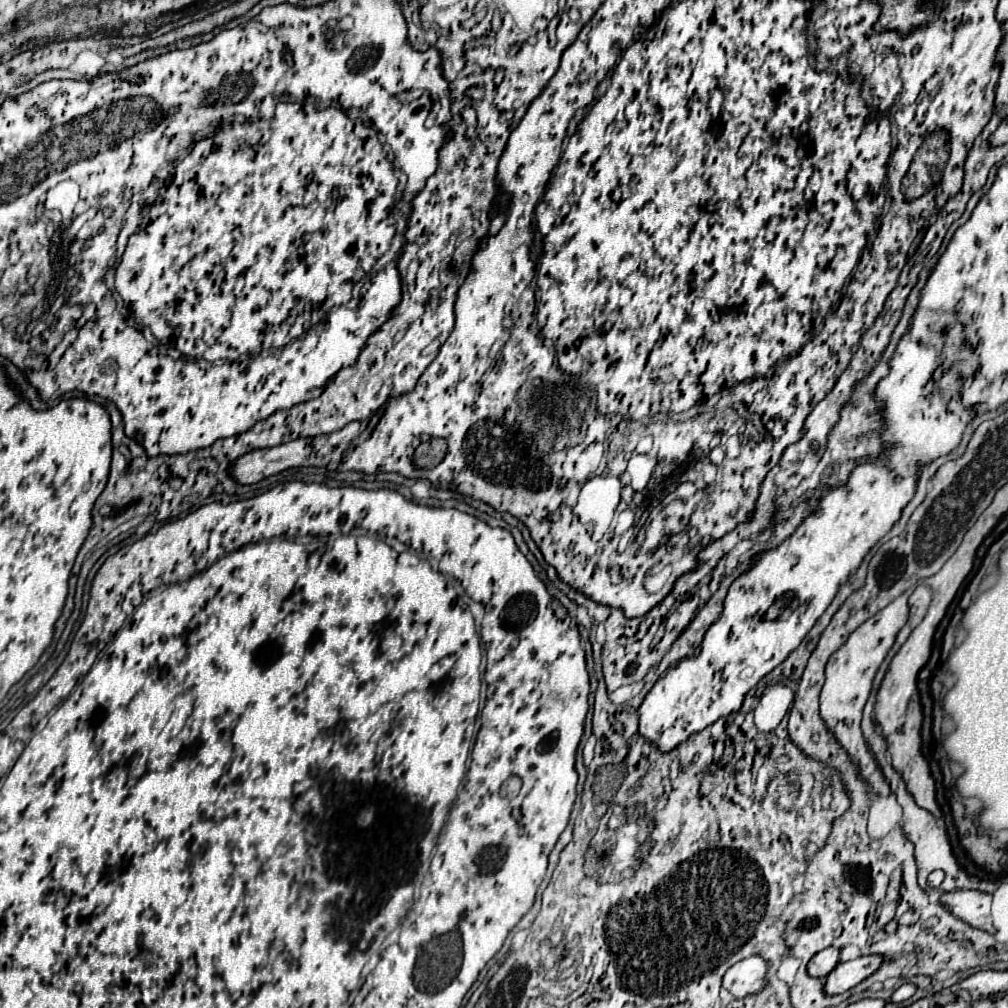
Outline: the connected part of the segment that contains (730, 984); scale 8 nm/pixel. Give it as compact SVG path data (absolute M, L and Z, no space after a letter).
M753 955L735 963L723 977L723 987L735 997L743 999L747 995L759 993L767 985L769 961L761 955Z

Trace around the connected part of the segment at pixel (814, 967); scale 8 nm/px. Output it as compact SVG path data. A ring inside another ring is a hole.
M827 947L827 949L823 949L821 953L817 953L809 961L807 973L811 977L827 977L833 971L833 967L837 967L837 965L839 965L839 949Z

